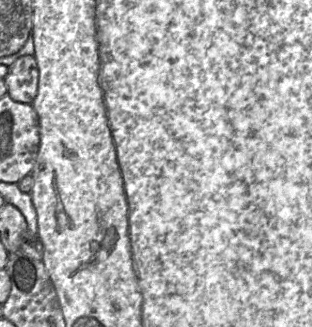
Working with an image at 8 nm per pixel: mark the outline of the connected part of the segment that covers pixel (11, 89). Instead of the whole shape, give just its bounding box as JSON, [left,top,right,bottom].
[4,57,39,104]

